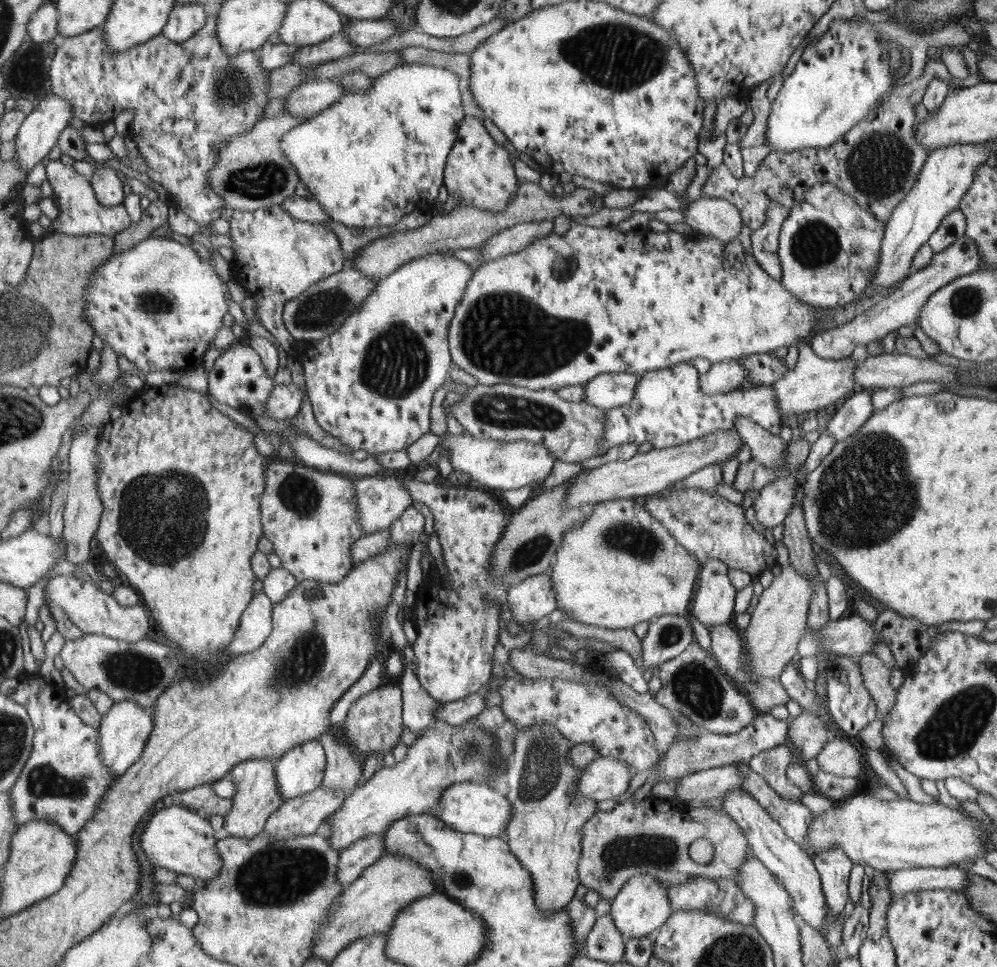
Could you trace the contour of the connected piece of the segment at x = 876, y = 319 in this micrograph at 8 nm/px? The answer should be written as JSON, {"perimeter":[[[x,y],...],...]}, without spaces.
{"perimeter":[[[964,234],[942,252],[934,253],[928,266],[919,269],[917,272],[913,270],[907,279],[901,282],[899,288],[887,298],[883,298],[881,302],[874,304],[869,310],[858,314],[851,322],[832,327],[826,331],[820,331],[811,338],[809,346],[816,355],[825,359],[846,358],[852,354],[856,346],[867,346],[869,343],[897,331],[900,327],[912,325],[932,294],[935,294],[940,288],[953,282],[956,278],[977,271],[981,266],[980,250],[978,250],[976,242]]]}

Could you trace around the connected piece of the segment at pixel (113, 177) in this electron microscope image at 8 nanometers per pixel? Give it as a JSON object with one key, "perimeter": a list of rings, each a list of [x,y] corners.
{"perimeter":[[[97,166],[92,176],[93,190],[102,206],[118,206],[124,202],[123,182],[110,167]]]}

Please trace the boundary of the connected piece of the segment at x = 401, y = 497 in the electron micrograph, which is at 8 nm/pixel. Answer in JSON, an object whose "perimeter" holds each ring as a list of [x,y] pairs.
{"perimeter":[[[363,477],[354,480],[357,491],[357,518],[364,535],[389,528],[406,507],[412,505],[413,496],[404,486],[404,478]]]}

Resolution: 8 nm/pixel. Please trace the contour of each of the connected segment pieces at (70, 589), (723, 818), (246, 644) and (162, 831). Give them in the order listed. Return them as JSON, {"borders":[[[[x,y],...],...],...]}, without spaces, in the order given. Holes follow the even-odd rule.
{"borders":[[[[56,575],[50,578],[45,589],[44,598],[56,603],[86,635],[104,635],[108,638],[136,642],[148,634],[150,622],[149,611],[142,604],[120,606],[113,595],[102,591],[94,581],[84,581],[74,575]]],[[[652,795],[640,802],[628,800],[611,811],[597,810],[584,823],[581,834],[579,884],[606,901],[613,901],[630,879],[640,874],[650,874],[666,890],[698,878],[734,877],[751,850],[745,832],[728,815],[691,808],[675,798],[659,799]],[[708,836],[714,846],[714,858],[708,864],[696,864],[688,854],[689,846],[694,840]]],[[[254,591],[254,600],[242,614],[241,624],[234,634],[234,641],[230,642],[226,653],[238,656],[260,648],[269,634],[273,632],[273,605],[263,591]]],[[[176,802],[170,808],[155,812],[138,835],[138,848],[154,867],[166,868],[177,874],[186,874],[204,881],[217,878],[222,869],[222,858],[218,854],[218,839],[205,815],[185,808]]]]}

